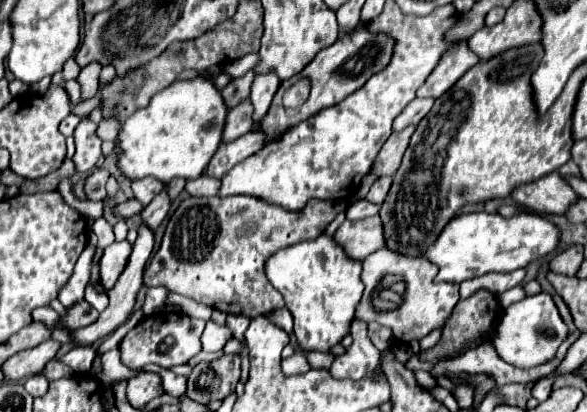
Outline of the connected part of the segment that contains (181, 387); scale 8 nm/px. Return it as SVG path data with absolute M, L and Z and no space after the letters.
M147 364L141 368L141 372L155 372L161 376L161 380L165 382L163 388L165 388L165 394L169 396L183 396L187 392L187 378L183 376L177 376L173 374L171 370L165 370L165 368L159 368L155 364Z

